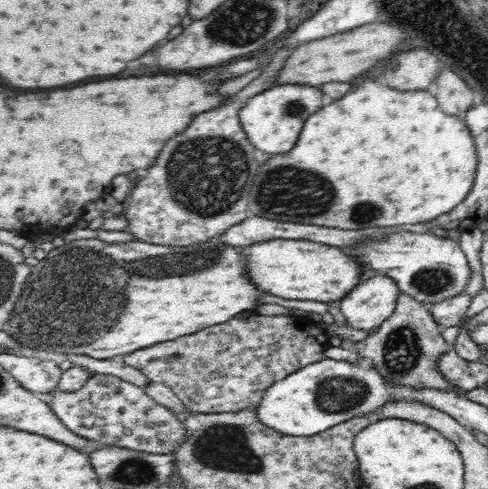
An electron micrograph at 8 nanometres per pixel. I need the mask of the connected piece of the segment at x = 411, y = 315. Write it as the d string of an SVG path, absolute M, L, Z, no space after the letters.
M400 293L396 310L392 313L390 321L387 325L378 327L376 334L369 334L367 338L362 341L354 342L352 340L344 339L351 343L360 358L370 358L374 369L378 371L378 374L382 375L382 378L388 385L396 387L410 387L410 389L416 389L423 391L424 389L442 390L444 393L458 393L460 397L466 397L468 391L464 391L461 388L456 388L451 382L444 378L444 375L440 372L437 360L440 355L447 353L446 340L440 335L442 328L434 320L434 317L428 311L428 306L416 302L414 298L409 297L404 293Z

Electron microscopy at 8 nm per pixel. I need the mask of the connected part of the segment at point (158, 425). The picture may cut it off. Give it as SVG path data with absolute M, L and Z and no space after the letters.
M93 374L76 392L56 389L49 405L68 430L103 446L148 454L174 454L188 438L182 417L148 396L142 387L114 375Z

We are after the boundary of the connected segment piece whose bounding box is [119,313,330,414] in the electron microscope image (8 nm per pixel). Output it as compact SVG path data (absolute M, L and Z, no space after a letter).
M304 313L292 316L240 314L222 324L209 326L173 341L159 342L158 345L135 350L119 359L128 366L139 368L152 382L168 385L182 401L186 413L210 414L256 409L269 386L305 366L328 359L324 351L330 347L330 336L319 323L307 318Z

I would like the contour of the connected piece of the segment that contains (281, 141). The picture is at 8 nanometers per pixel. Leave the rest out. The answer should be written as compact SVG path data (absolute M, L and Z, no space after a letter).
M282 84L274 86L262 94L256 94L248 100L248 104L240 110L240 122L248 140L268 154L284 154L292 150L298 140L298 134L304 126L304 120L324 106L322 89L318 86L304 86L304 84Z

